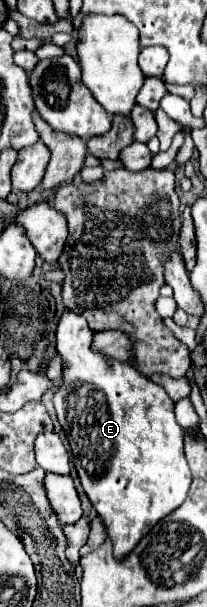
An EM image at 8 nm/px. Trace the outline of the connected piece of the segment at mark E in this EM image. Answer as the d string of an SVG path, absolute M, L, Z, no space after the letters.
M65 311L59 317L55 339L57 351L67 363L63 369L65 385L53 397L57 419L69 439L71 453L75 457L73 465L79 473L81 485L101 517L107 539L113 543L113 557L121 561L131 553L131 549L135 549L141 537L145 537L165 515L175 511L187 497L191 471L183 455L185 431L177 425L173 413L175 403L161 385L143 377L131 361L111 361L89 349L93 333L81 315Z

